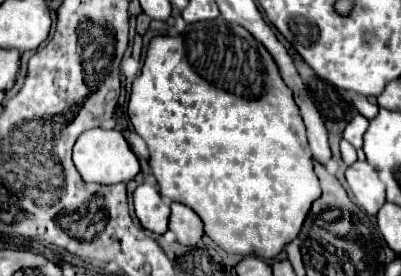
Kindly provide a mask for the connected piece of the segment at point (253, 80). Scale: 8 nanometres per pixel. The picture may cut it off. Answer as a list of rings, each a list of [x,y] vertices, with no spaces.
[[[217,17],[213,21],[201,21],[201,23],[187,25],[183,35],[179,35],[179,37],[163,37],[163,35],[153,37],[147,47],[147,53],[145,53],[141,75],[133,81],[131,91],[133,93],[129,97],[127,115],[129,115],[135,131],[147,141],[149,165],[157,179],[161,197],[167,197],[169,201],[177,201],[177,203],[191,207],[201,217],[201,221],[205,225],[205,233],[221,249],[225,249],[227,253],[235,253],[235,255],[255,255],[261,259],[273,259],[283,251],[285,243],[293,241],[299,235],[303,217],[307,215],[307,209],[311,209],[311,201],[315,197],[319,197],[319,193],[321,193],[319,179],[313,173],[313,161],[311,161],[313,157],[311,157],[311,151],[307,145],[307,133],[303,129],[303,119],[299,117],[299,111],[295,109],[291,91],[285,89],[283,79],[279,77],[279,71],[275,69],[275,61],[271,61],[271,55],[267,53],[267,49],[263,49],[263,45],[259,45],[259,41],[255,41],[251,37],[251,33],[247,33],[247,29],[243,29],[239,25],[231,25],[231,23],[223,21],[221,17]]]

